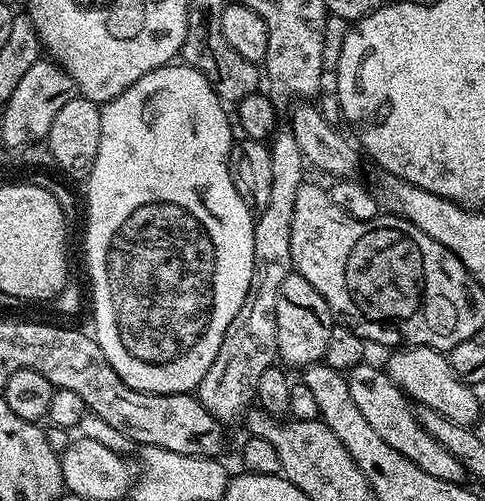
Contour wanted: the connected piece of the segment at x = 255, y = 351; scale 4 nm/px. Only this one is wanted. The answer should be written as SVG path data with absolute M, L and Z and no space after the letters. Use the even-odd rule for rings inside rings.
M287 128L278 129L271 139L271 200L267 208L256 215L253 231L255 232L255 264L243 308L239 316L231 320L231 328L219 344L215 364L207 368L207 376L198 384L195 396L222 424L230 424L244 419L247 411L254 405L259 379L263 372L278 361L277 325L275 324L275 304L279 300L279 288L283 280L293 270L291 260L291 216L295 212L295 196L306 181L307 163L295 136Z

